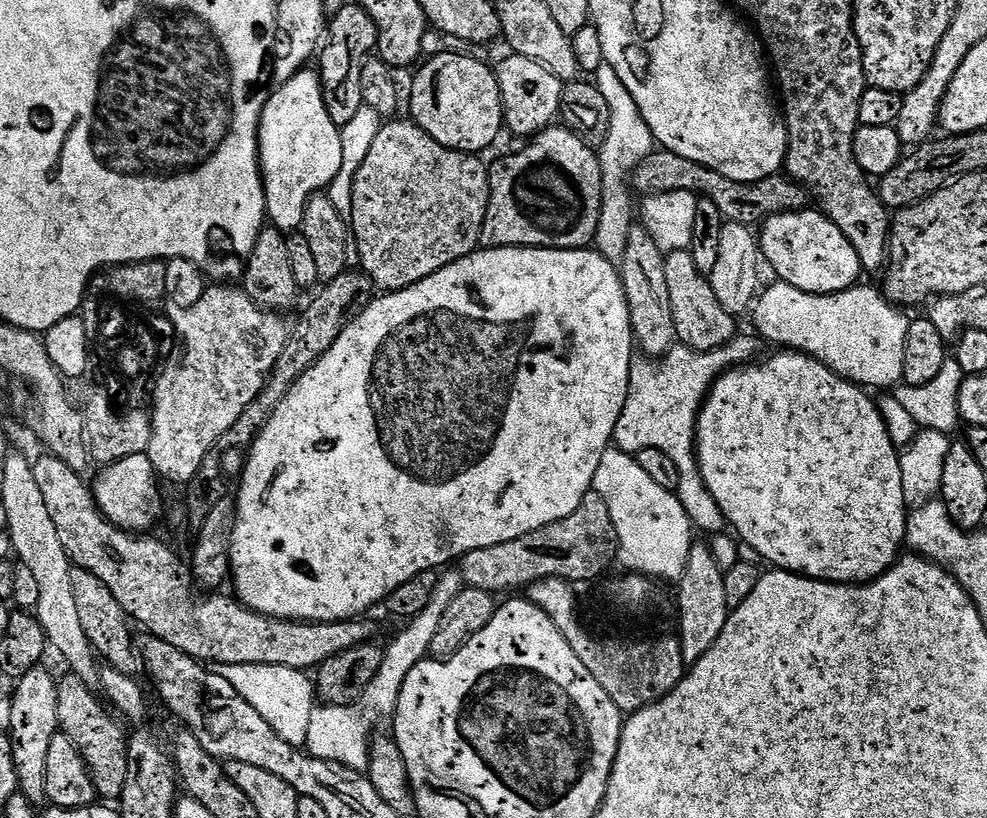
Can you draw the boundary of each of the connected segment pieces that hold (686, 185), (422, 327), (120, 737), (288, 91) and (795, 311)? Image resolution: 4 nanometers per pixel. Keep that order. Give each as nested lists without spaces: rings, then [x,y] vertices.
[[[654,150],[634,169],[630,184],[644,198],[667,192],[690,192],[697,198],[714,202],[725,221],[749,226],[763,225],[765,220],[783,212],[799,212],[810,200],[804,187],[787,175],[767,176],[758,182],[734,182],[698,162],[690,162],[690,158],[663,150]]]
[[[480,248],[470,253],[469,256],[458,258],[450,266],[430,274],[430,278],[422,278],[409,288],[403,288],[401,292],[389,292],[380,294],[372,303],[365,306],[362,314],[354,318],[338,334],[338,342],[294,382],[292,389],[278,402],[274,414],[266,422],[266,426],[256,436],[256,440],[247,449],[248,461],[244,464],[244,473],[240,476],[240,493],[234,496],[236,501],[236,515],[232,521],[232,545],[230,546],[230,558],[232,569],[230,571],[230,584],[236,587],[235,599],[247,608],[254,609],[263,616],[273,616],[279,620],[303,620],[310,624],[322,622],[338,622],[339,620],[355,620],[363,617],[375,604],[383,605],[388,599],[389,592],[398,590],[402,582],[410,582],[423,572],[436,572],[443,569],[451,562],[459,561],[461,556],[470,554],[470,550],[482,550],[486,546],[498,546],[502,542],[510,542],[514,538],[522,538],[539,528],[550,526],[562,518],[570,518],[574,510],[586,498],[586,494],[593,491],[592,483],[594,474],[598,474],[598,462],[602,462],[602,454],[613,443],[618,426],[618,418],[622,414],[622,406],[626,402],[628,383],[630,382],[630,366],[634,359],[634,337],[632,335],[632,323],[630,322],[630,306],[626,302],[626,290],[622,286],[620,269],[613,261],[606,259],[601,252],[586,248]]]
[[[68,674],[65,680],[59,681],[58,722],[60,723],[60,732],[66,738],[70,738],[70,742],[74,742],[74,746],[78,746],[78,750],[90,770],[90,778],[96,787],[97,797],[104,802],[116,802],[119,801],[122,790],[126,786],[129,733],[124,732],[125,725],[105,707],[101,697],[99,695],[96,697],[92,691],[89,684],[75,674]]]
[[[319,71],[300,72],[275,90],[277,92],[273,96],[265,99],[260,119],[260,176],[264,180],[266,216],[271,227],[292,234],[303,229],[306,202],[310,202],[312,196],[323,193],[334,182],[338,170],[342,170],[341,125],[336,124],[334,118],[330,118],[330,110],[326,110]]]
[[[775,281],[772,284],[770,288],[763,289],[752,310],[754,326],[757,329],[754,330],[761,339],[780,344],[776,346],[812,356],[835,373],[863,388],[888,390],[891,389],[888,387],[896,383],[899,385],[903,381],[906,334],[909,333],[911,319],[907,313],[892,304],[877,287],[874,289],[857,284],[853,288],[834,295],[812,295],[784,281]]]

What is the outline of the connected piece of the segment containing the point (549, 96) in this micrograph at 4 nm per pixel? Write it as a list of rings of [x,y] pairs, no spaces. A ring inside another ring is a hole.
[[[508,54],[508,57],[495,65],[496,81],[500,87],[500,97],[504,107],[504,123],[507,131],[516,136],[531,138],[544,131],[560,116],[560,99],[564,93],[564,84],[546,66],[530,62],[530,58]]]

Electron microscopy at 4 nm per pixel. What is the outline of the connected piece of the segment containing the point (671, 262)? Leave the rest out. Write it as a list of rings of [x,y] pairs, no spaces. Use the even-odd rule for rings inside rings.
[[[687,250],[683,252],[669,252],[665,255],[666,282],[670,289],[670,306],[674,310],[674,330],[677,341],[685,348],[692,348],[696,352],[718,350],[721,344],[728,344],[738,335],[737,317],[732,316],[718,302],[714,295],[711,279],[703,276],[698,270],[694,258]]]

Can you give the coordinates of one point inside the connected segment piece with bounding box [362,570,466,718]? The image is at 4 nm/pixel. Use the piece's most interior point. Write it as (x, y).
(412, 645)

